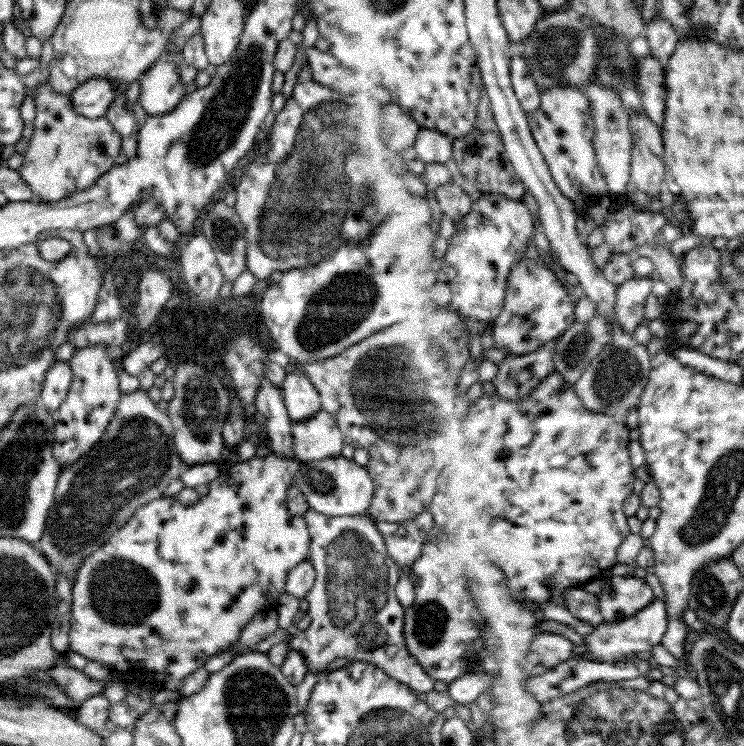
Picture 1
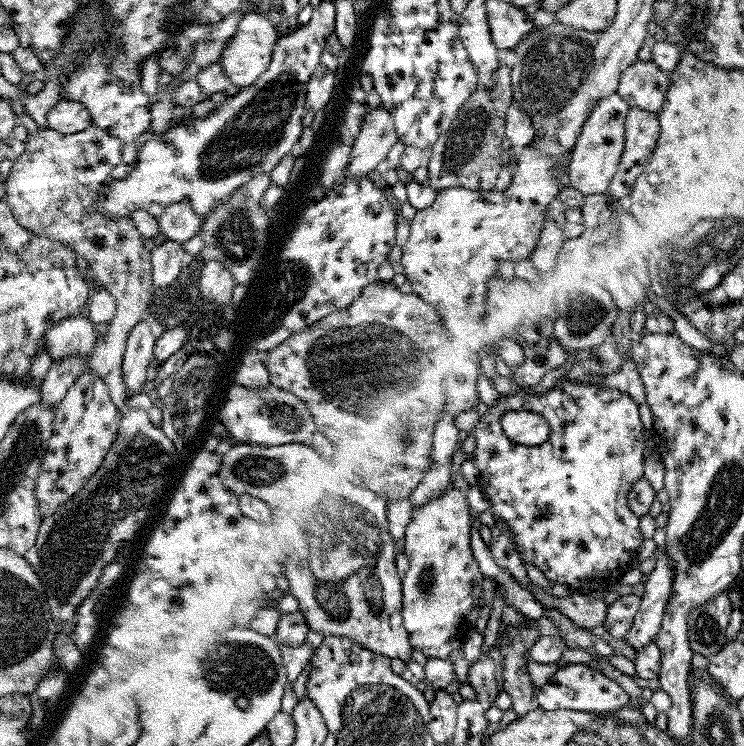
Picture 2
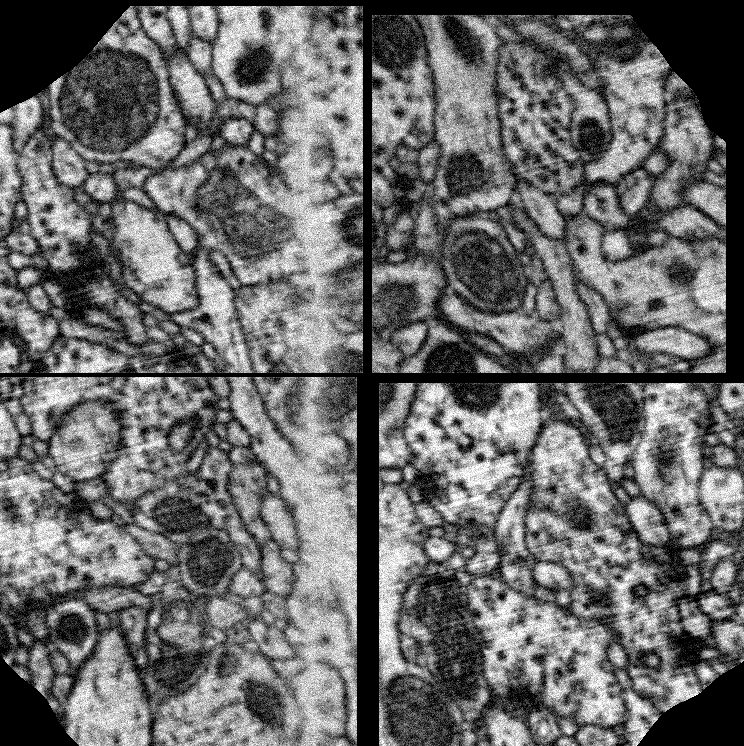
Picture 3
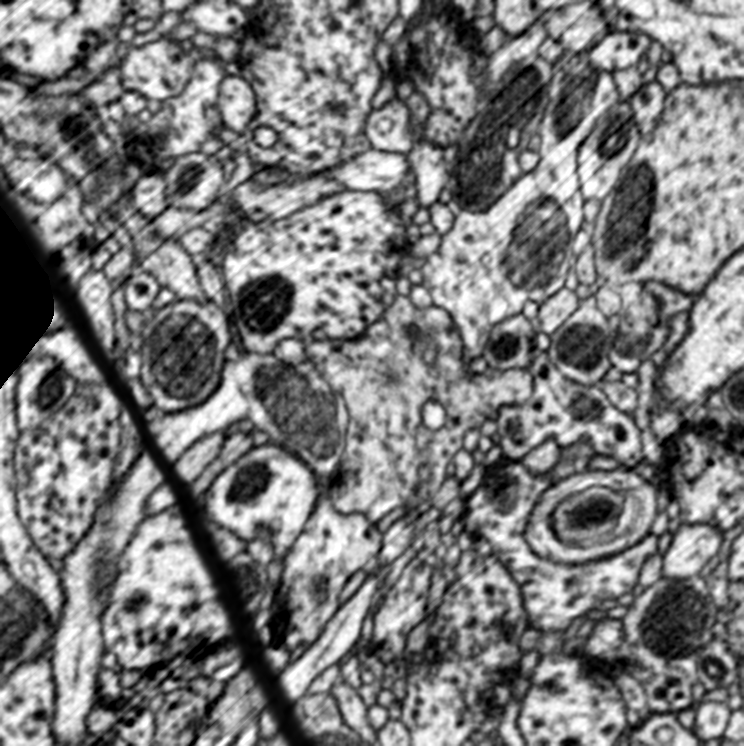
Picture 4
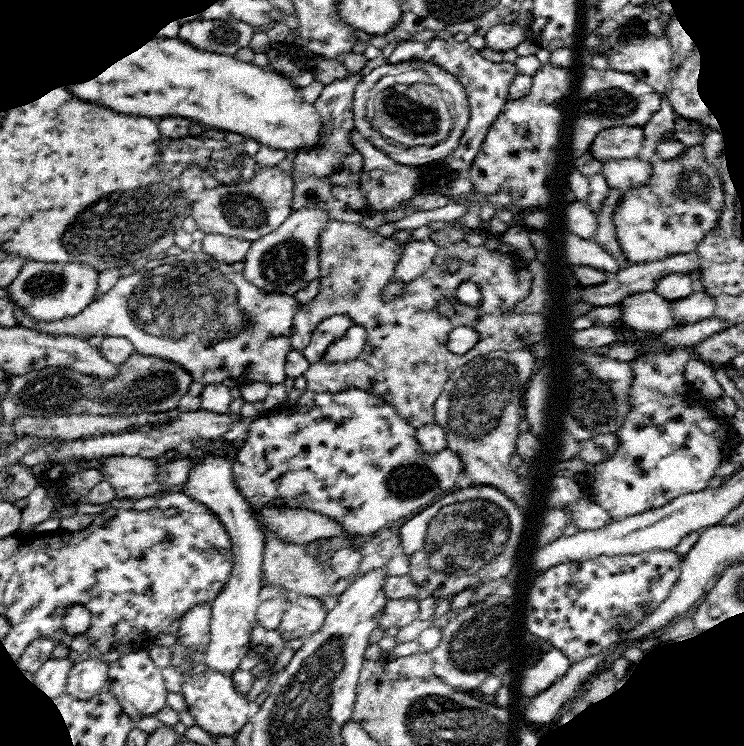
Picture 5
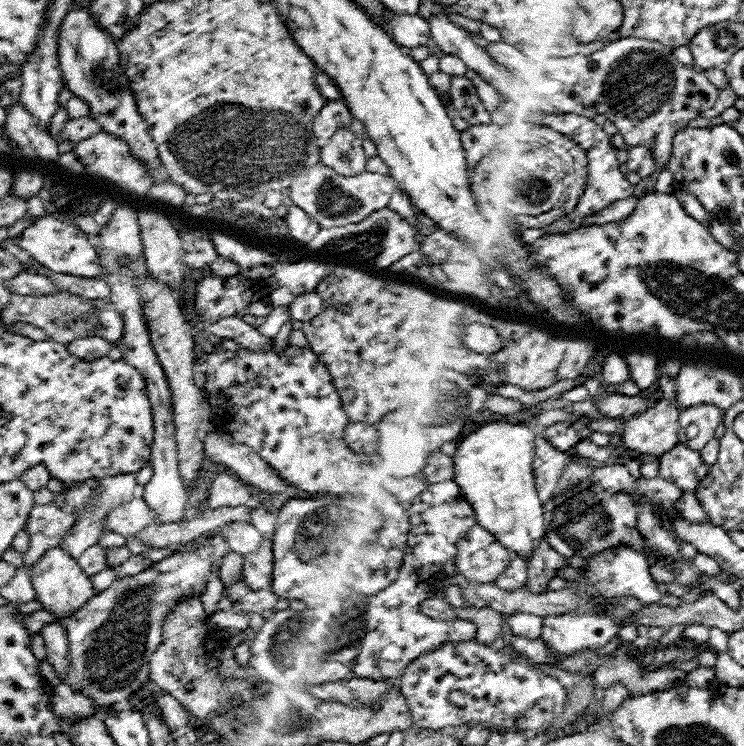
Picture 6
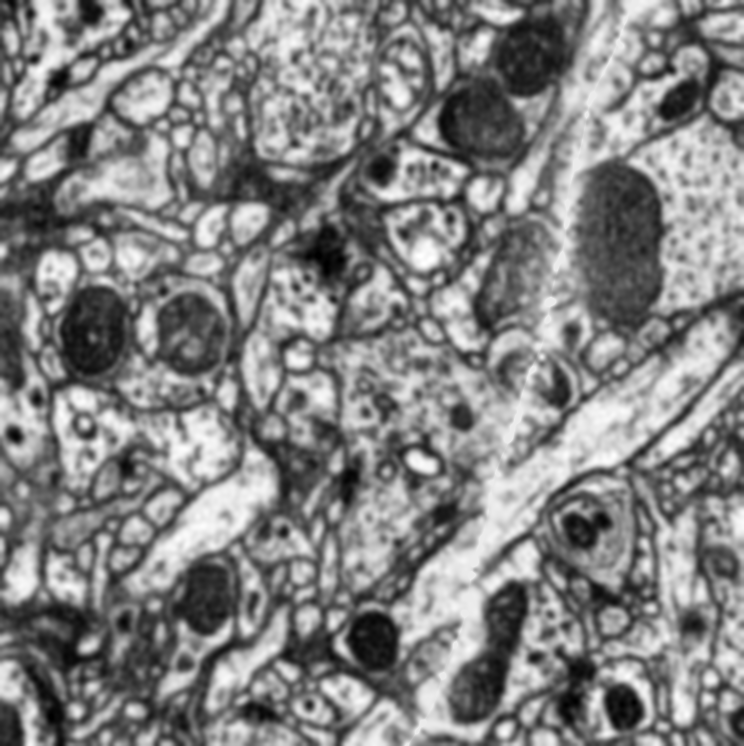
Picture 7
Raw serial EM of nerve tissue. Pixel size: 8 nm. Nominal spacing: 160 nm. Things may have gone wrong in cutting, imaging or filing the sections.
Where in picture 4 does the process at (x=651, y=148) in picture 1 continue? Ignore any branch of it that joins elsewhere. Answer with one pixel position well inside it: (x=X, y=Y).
(x=647, y=102)

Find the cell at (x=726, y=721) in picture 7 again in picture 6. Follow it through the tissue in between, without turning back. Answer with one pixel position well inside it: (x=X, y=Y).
(x=711, y=49)

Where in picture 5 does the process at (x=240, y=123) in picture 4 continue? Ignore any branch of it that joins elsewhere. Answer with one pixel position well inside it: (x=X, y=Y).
(x=193, y=631)

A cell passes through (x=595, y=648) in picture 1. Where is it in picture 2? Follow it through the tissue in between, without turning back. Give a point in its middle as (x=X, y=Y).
(x=657, y=591)

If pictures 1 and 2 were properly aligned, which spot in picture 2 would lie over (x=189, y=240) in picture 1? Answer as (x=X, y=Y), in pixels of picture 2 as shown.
(x=200, y=254)

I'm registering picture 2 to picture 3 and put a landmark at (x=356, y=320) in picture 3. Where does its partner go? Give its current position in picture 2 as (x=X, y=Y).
(x=301, y=407)

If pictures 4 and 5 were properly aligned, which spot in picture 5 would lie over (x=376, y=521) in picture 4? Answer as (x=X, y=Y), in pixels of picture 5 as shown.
(x=523, y=280)

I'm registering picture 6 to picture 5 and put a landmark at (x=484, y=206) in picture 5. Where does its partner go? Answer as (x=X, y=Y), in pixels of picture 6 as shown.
(x=528, y=283)

